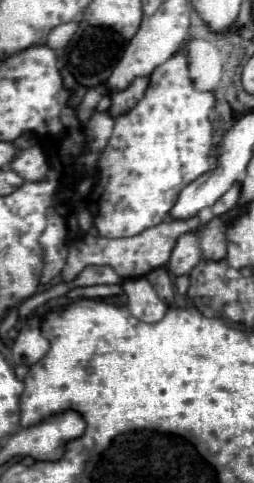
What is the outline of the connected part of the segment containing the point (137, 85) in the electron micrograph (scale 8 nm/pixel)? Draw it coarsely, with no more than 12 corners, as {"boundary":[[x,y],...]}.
{"boundary":[[149,76],[113,92],[111,116],[131,110],[149,88]]}

